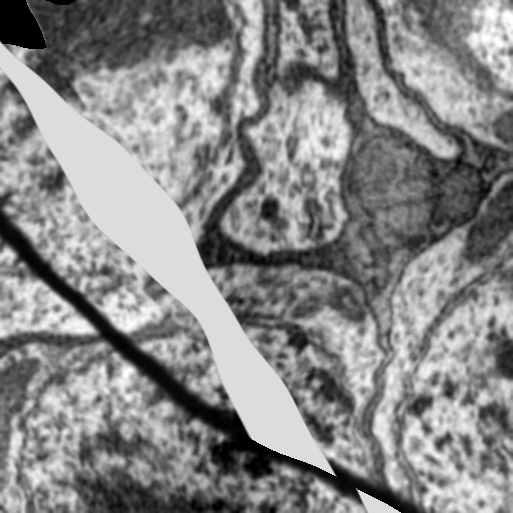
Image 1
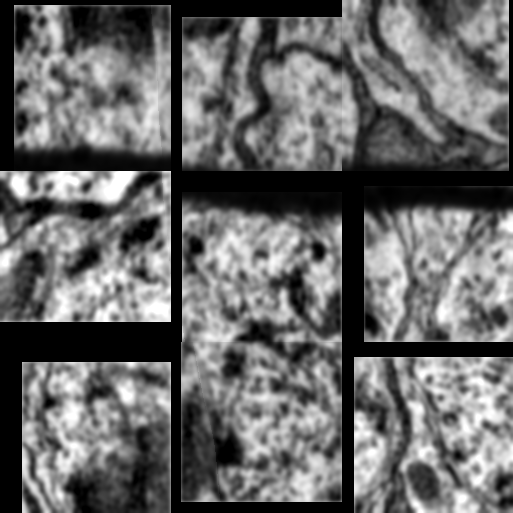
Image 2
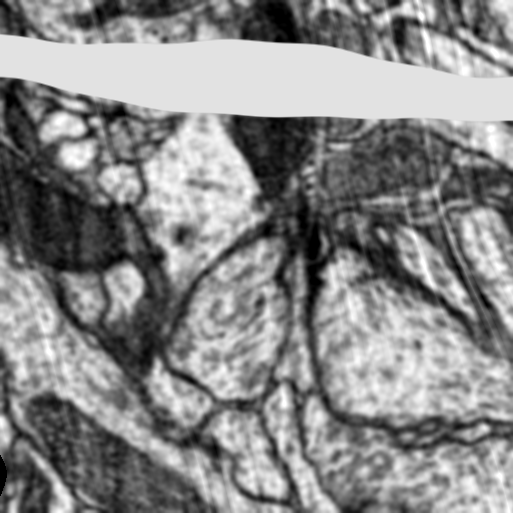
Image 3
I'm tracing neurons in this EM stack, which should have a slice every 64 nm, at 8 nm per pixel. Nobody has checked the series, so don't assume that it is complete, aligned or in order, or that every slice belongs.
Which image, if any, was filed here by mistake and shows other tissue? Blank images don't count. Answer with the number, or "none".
3

